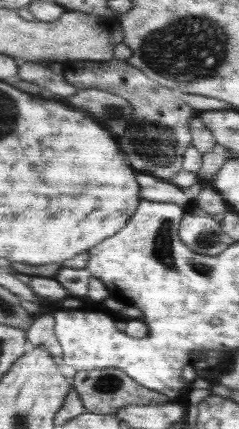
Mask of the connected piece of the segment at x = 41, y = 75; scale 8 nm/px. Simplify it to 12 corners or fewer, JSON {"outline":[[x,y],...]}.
{"outline":[[20,62],[22,80],[64,98],[77,93],[63,75],[48,70],[40,62]]}

